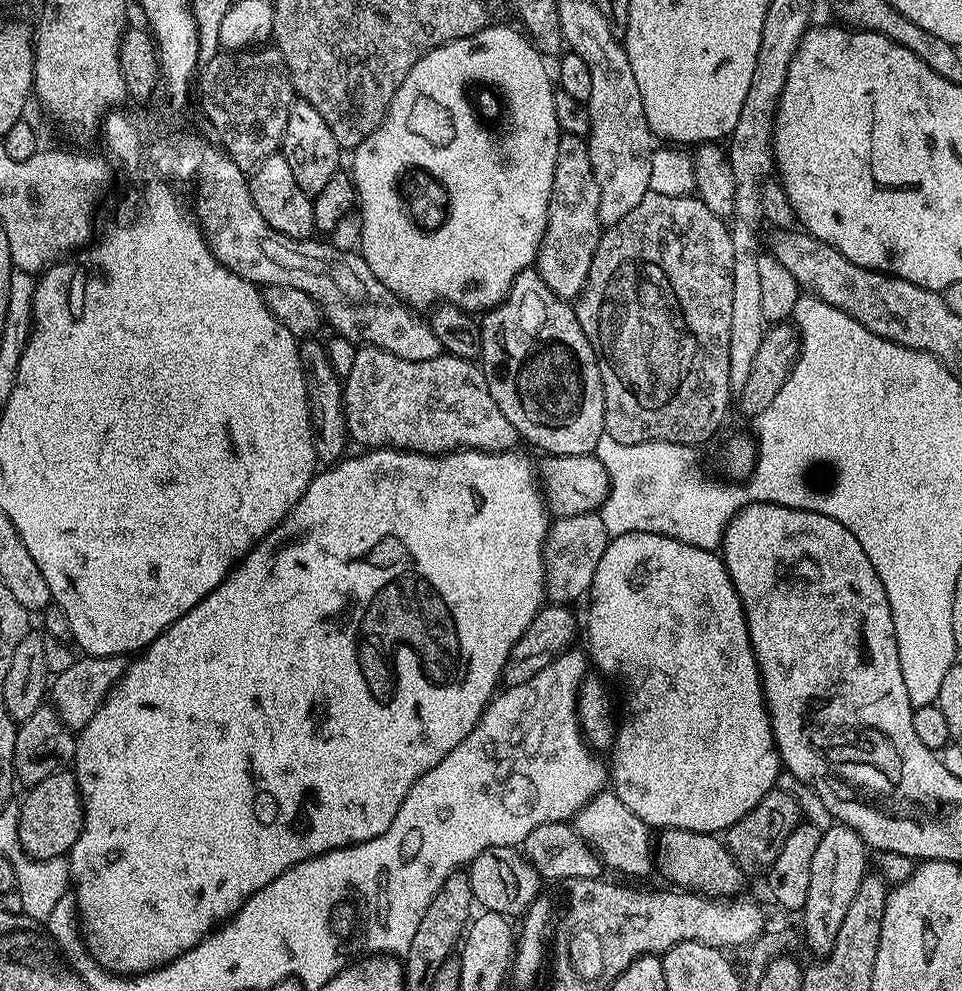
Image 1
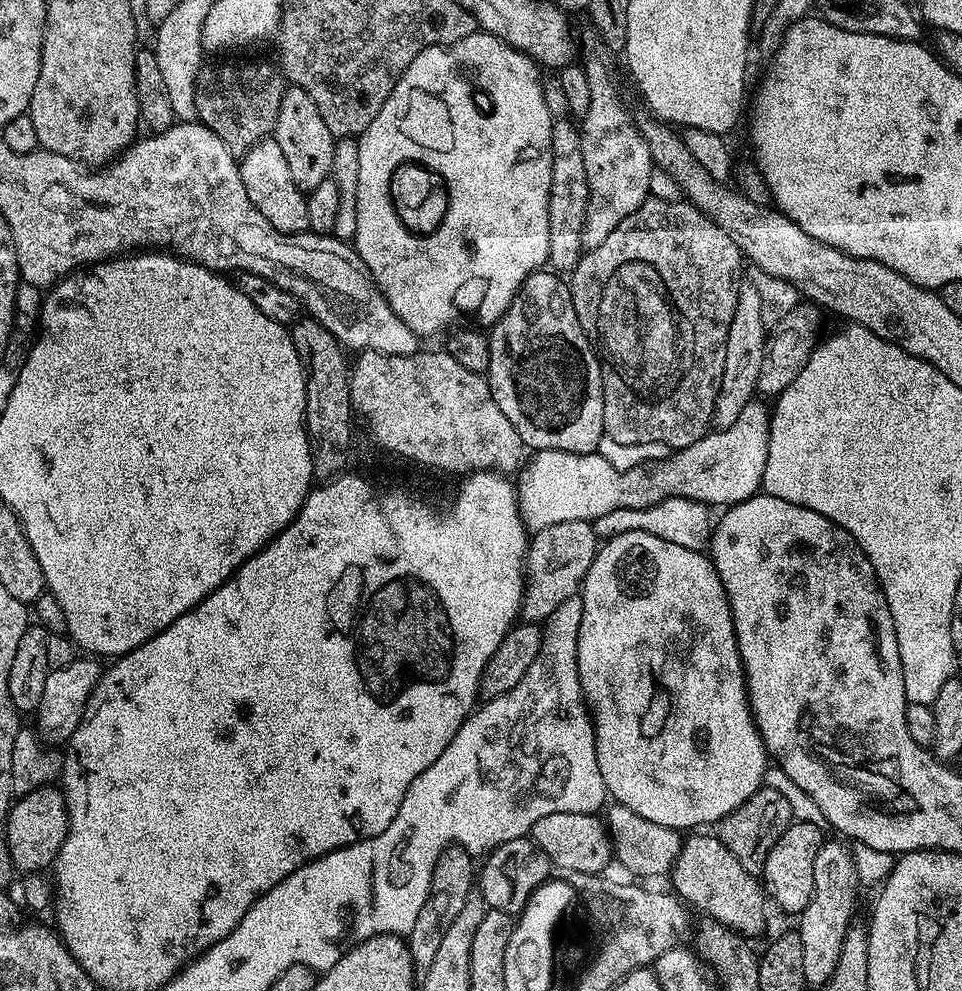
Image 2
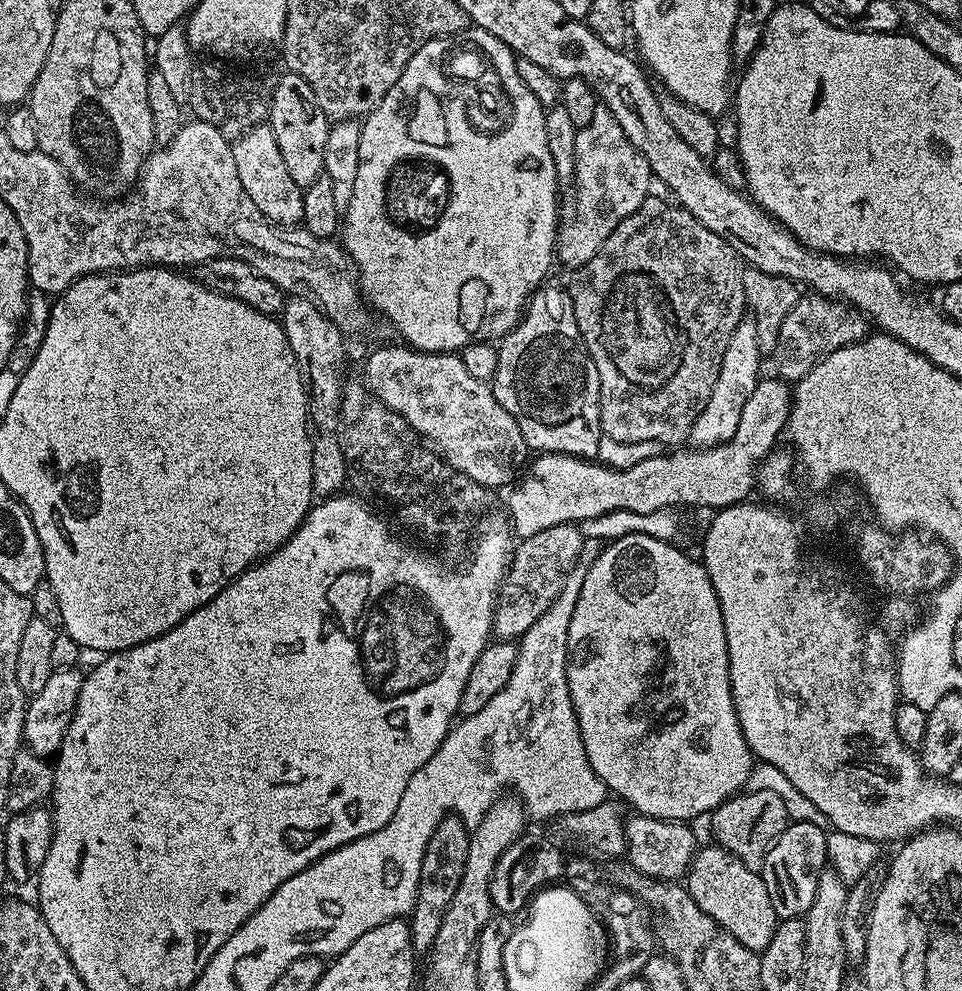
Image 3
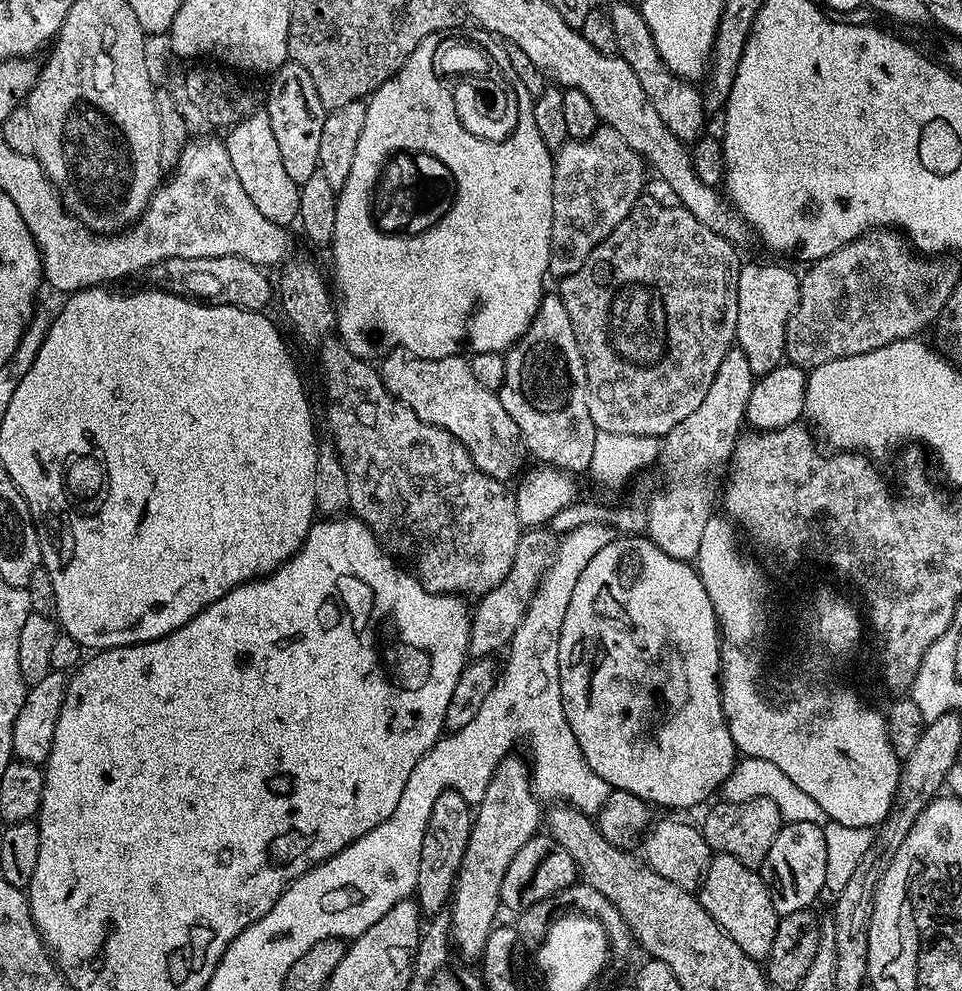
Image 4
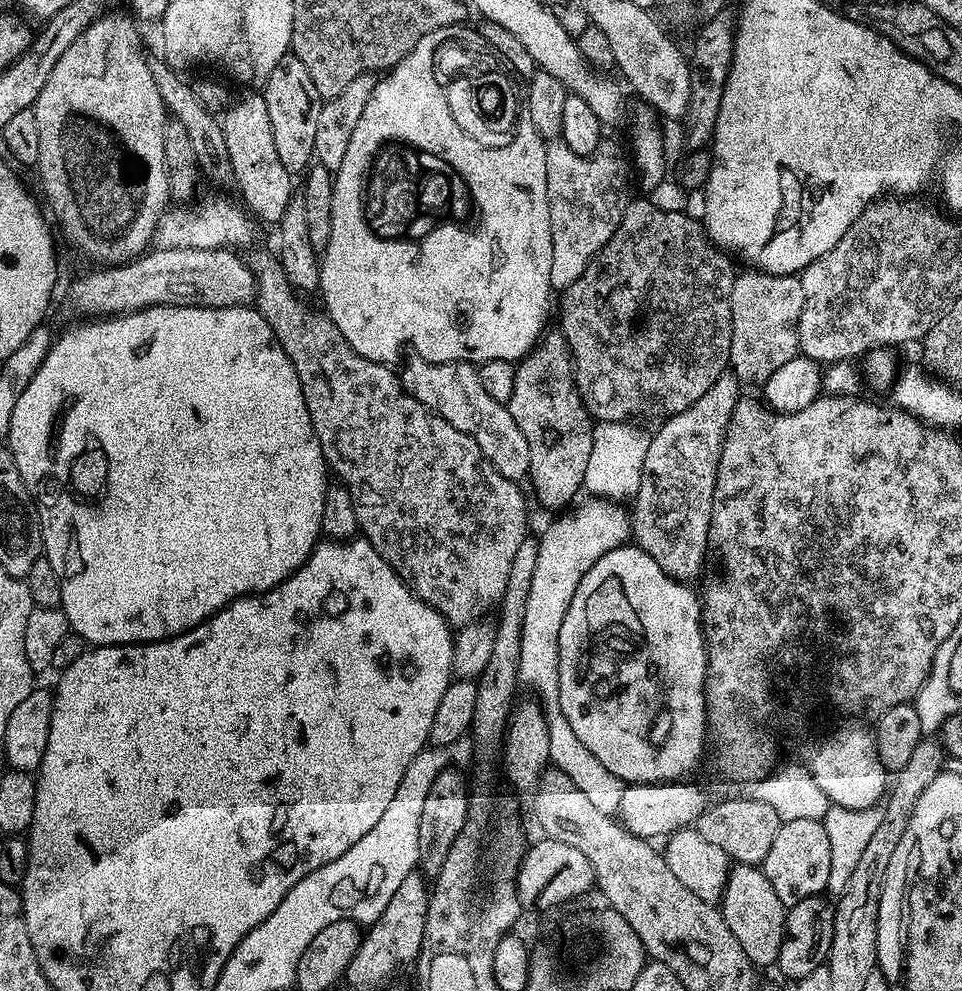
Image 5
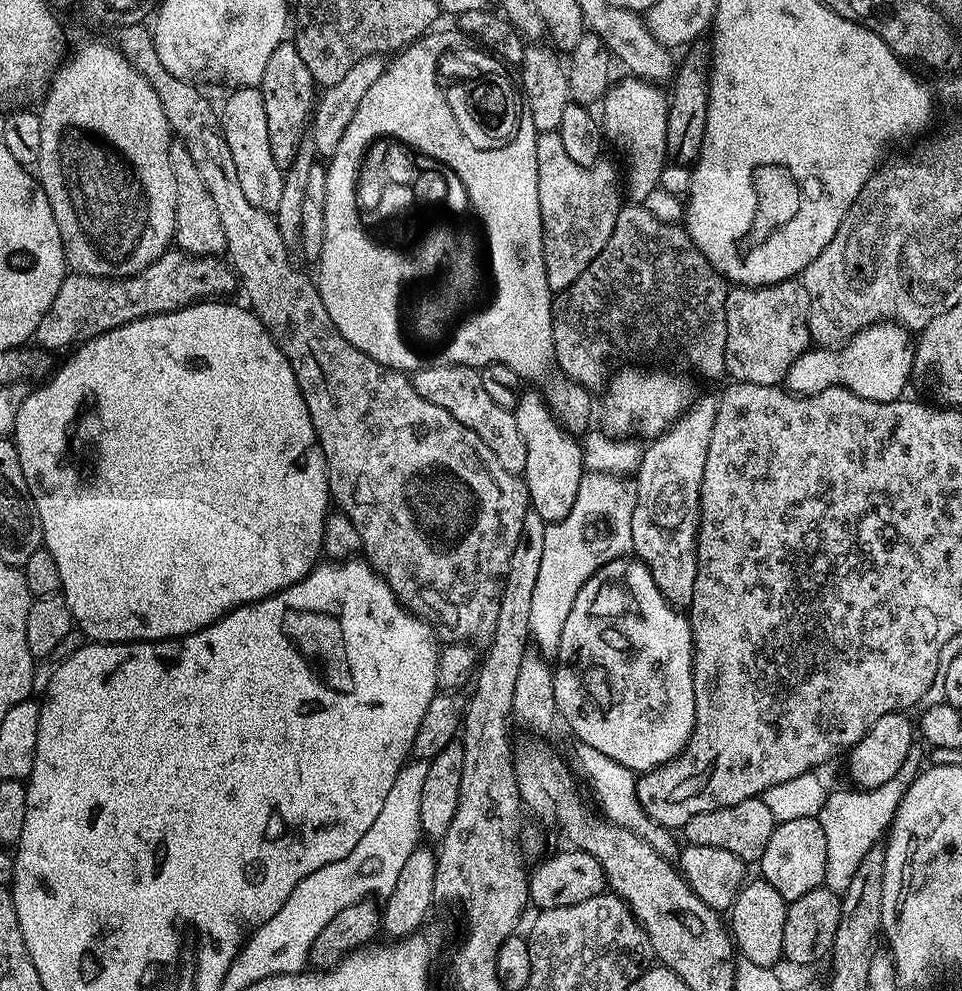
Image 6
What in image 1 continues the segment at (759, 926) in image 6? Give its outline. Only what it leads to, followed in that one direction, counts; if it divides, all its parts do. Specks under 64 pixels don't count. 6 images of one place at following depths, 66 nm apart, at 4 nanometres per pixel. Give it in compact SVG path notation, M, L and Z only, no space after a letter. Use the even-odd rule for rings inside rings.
M665 828L663 831L659 833L655 837L654 840L654 868L657 873L661 872L662 875L665 876L666 879L669 880L669 885L675 886L680 890L687 890L690 892L698 892L709 898L731 898L737 893L741 891L740 888L744 884L744 880L746 880L745 873L741 872L740 867L736 865L736 860L732 857L731 854L728 853L728 845L725 843L723 839L719 835L713 834L711 832L691 832L690 830L686 830L685 828Z

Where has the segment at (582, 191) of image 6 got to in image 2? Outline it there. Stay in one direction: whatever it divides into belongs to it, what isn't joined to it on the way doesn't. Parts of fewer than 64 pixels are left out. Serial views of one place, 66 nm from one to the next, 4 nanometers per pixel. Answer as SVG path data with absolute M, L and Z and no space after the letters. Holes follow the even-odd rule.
M589 34L582 40L582 67L586 70L586 78L590 78L590 110L586 110L578 124L582 166L586 166L588 179L588 205L582 230L582 245L585 249L606 242L610 230L614 230L614 226L618 226L622 218L634 214L634 210L642 206L642 202L650 195L650 174L654 170L650 146L646 146L646 138L642 138L639 123L635 119L632 121L632 112L624 105L624 96L620 93L620 80L616 77L616 64L612 61L612 56L613 49L607 48L599 36Z

